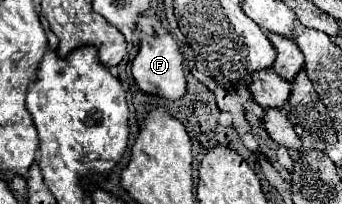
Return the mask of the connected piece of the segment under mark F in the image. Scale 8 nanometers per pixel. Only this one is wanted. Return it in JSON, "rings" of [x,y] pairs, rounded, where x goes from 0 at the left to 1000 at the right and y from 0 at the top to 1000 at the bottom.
{"rings":[[[412,172],[412,240],[389,299],[389,377],[406,436],[430,466],[477,475],[488,495],[518,495],[541,475],[547,397],[535,368],[535,279],[523,260],[512,191],[500,172],[453,172],[453,181]]]}

